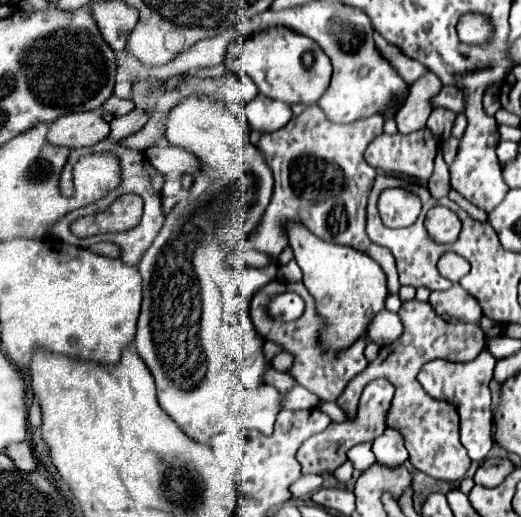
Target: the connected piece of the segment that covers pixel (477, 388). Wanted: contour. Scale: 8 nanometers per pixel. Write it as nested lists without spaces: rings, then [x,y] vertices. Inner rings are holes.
[[[486,350],[480,352],[478,358],[472,362],[448,362],[448,360],[432,360],[422,366],[418,374],[418,382],[422,388],[436,400],[450,402],[458,408],[460,414],[460,440],[468,450],[472,462],[482,462],[490,448],[494,446],[492,440],[492,408],[490,408],[490,380],[494,370],[494,356]]]

